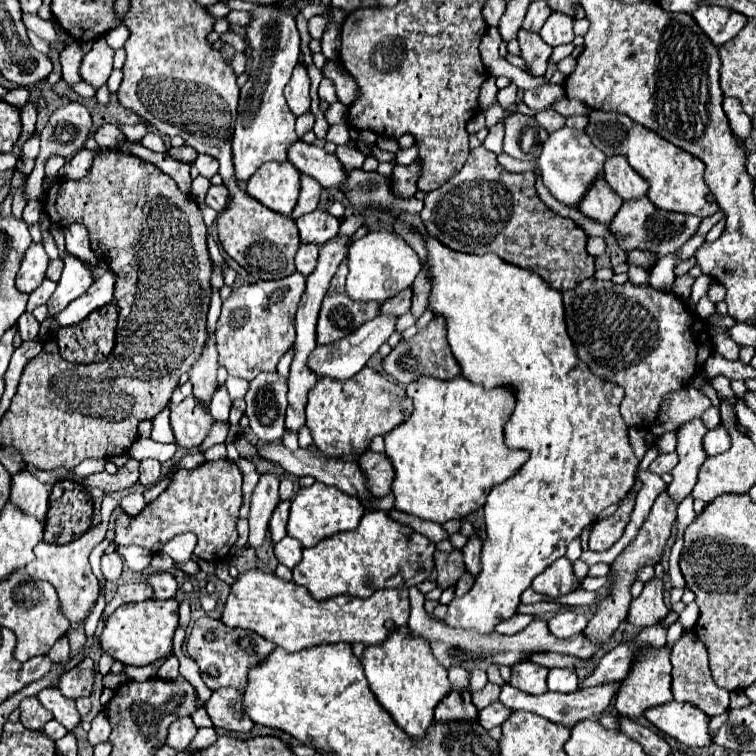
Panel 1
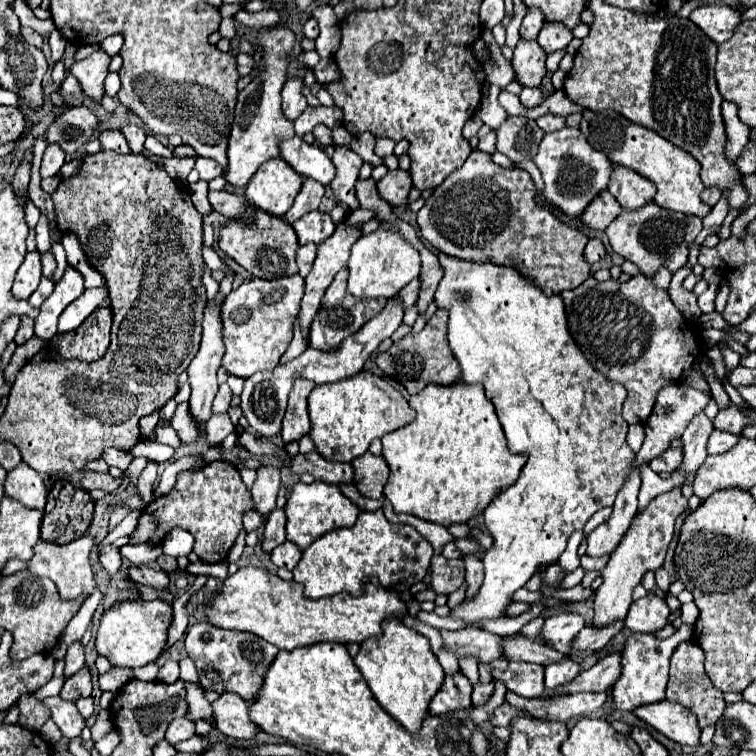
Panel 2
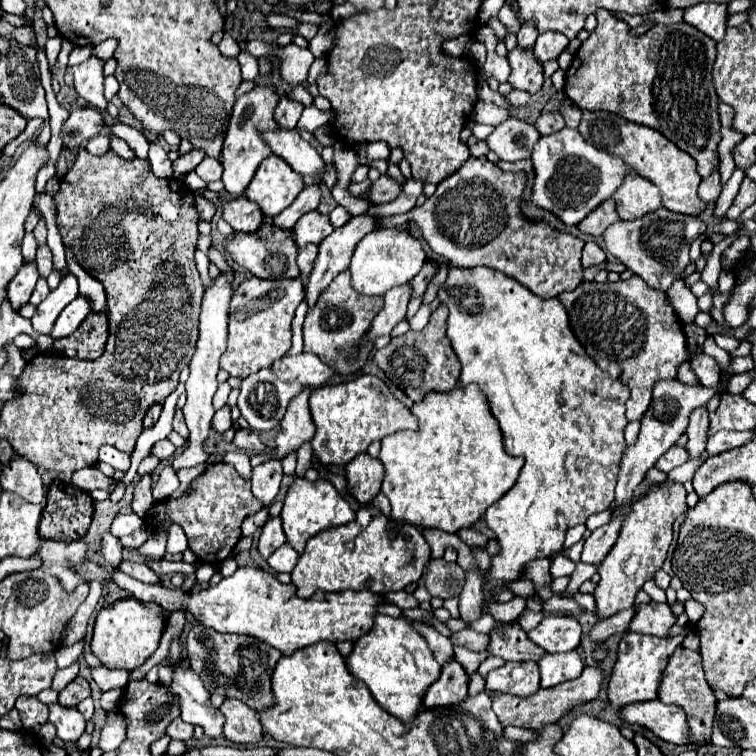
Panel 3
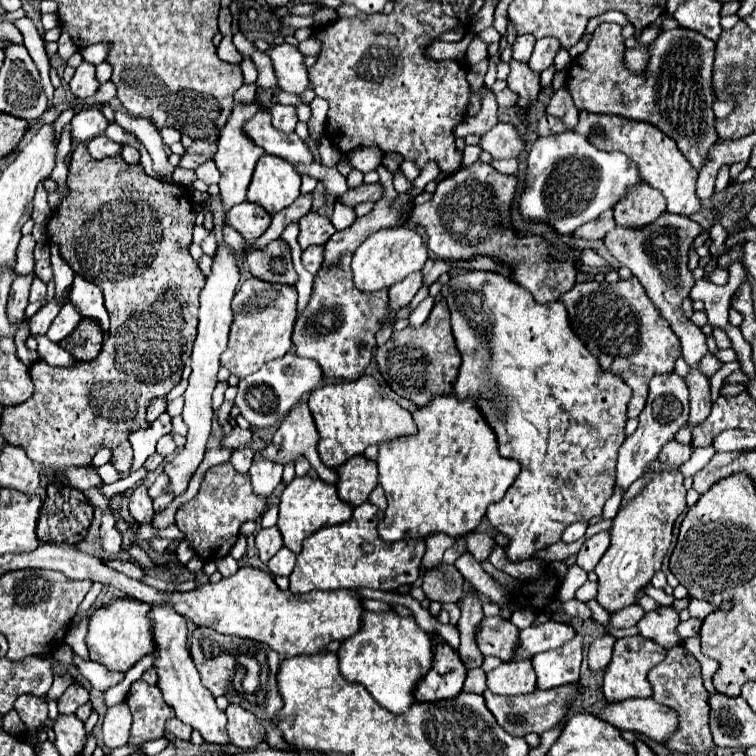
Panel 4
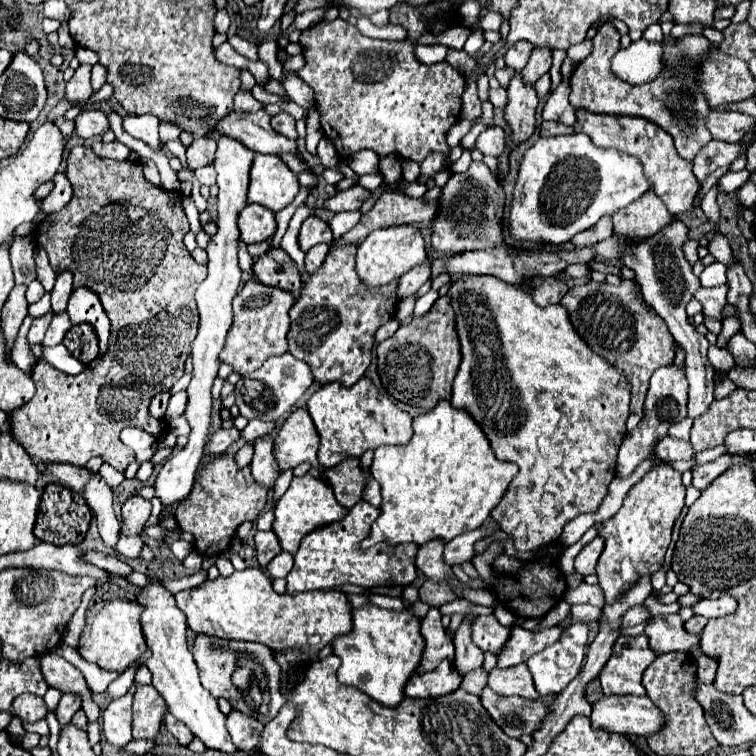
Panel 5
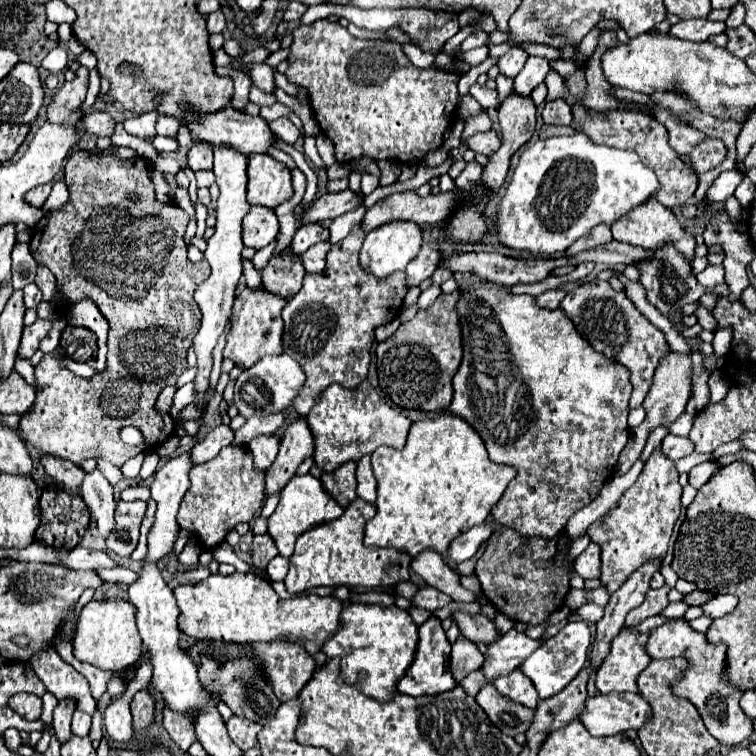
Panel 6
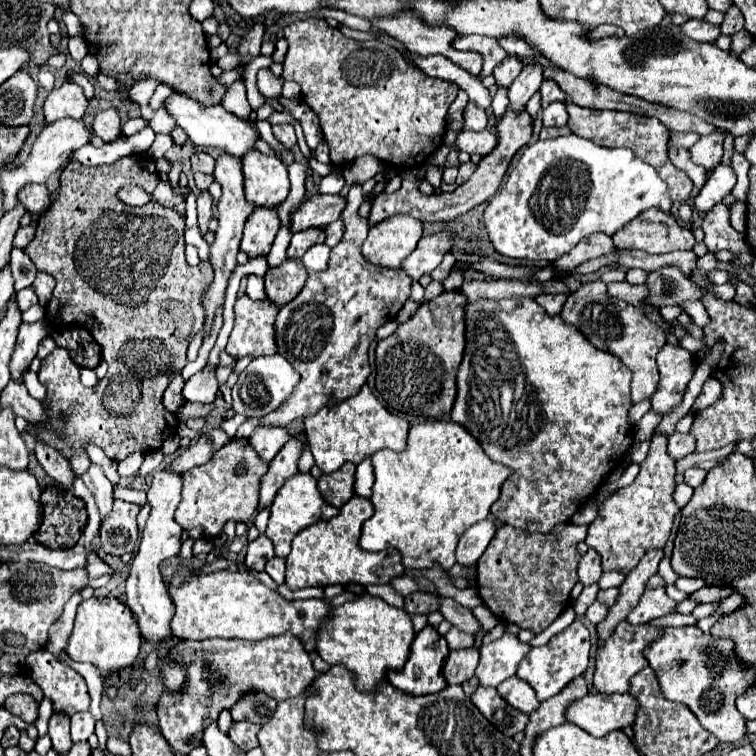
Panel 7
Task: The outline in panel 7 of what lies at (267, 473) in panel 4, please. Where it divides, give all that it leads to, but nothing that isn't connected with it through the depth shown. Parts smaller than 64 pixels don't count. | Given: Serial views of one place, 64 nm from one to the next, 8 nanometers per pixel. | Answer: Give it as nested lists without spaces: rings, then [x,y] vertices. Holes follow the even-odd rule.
[[[258,428],[252,434],[250,444],[256,450],[256,454],[260,456],[260,460],[270,462],[278,454],[278,450],[288,442],[288,438],[290,438],[290,434],[284,428]]]

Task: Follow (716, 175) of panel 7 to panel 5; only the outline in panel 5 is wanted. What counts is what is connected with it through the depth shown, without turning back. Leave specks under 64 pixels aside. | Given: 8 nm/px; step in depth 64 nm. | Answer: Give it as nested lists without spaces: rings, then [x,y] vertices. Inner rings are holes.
[[[740,170],[740,172],[726,172],[722,178],[720,178],[720,192],[732,192],[736,188],[740,188],[746,180],[750,178],[750,172],[748,170]]]

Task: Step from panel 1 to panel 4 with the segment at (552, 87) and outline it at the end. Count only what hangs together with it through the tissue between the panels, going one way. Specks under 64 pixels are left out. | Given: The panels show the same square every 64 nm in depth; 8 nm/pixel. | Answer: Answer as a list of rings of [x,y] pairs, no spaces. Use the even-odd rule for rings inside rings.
[[[506,88],[506,90],[502,90],[500,94],[496,94],[496,100],[498,100],[498,106],[500,108],[508,108],[508,106],[516,106],[516,94],[510,90],[510,88]]]

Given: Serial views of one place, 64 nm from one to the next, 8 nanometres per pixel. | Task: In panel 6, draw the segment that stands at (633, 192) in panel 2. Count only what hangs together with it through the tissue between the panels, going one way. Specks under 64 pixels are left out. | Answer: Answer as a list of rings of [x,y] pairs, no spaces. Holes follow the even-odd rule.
[[[648,200],[648,204],[640,204],[640,208],[632,208],[632,212],[628,212],[628,216],[620,216],[620,220],[616,220],[616,224],[612,224],[612,236],[614,240],[622,240],[622,242],[630,242],[634,246],[642,246],[642,248],[654,248],[660,242],[664,242],[664,238],[670,238],[674,242],[674,246],[686,254],[688,260],[694,260],[694,250],[696,250],[696,240],[692,236],[688,236],[676,216],[672,214],[672,210],[664,208],[658,200]]]

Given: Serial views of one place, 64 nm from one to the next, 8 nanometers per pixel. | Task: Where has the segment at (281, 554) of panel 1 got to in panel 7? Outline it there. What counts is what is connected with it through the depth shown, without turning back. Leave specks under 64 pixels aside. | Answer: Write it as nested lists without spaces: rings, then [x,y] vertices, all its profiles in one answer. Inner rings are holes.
[[[272,558],[272,560],[268,560],[266,572],[270,574],[270,578],[276,584],[282,584],[284,582],[284,572],[286,572],[286,560],[284,558]]]

